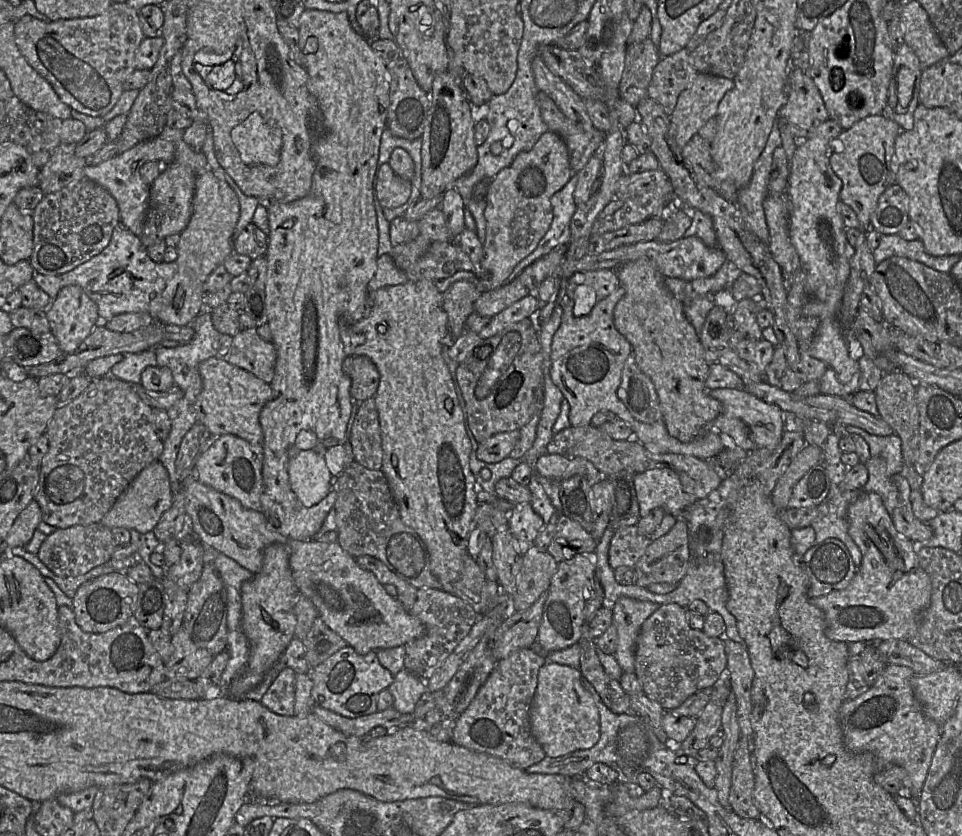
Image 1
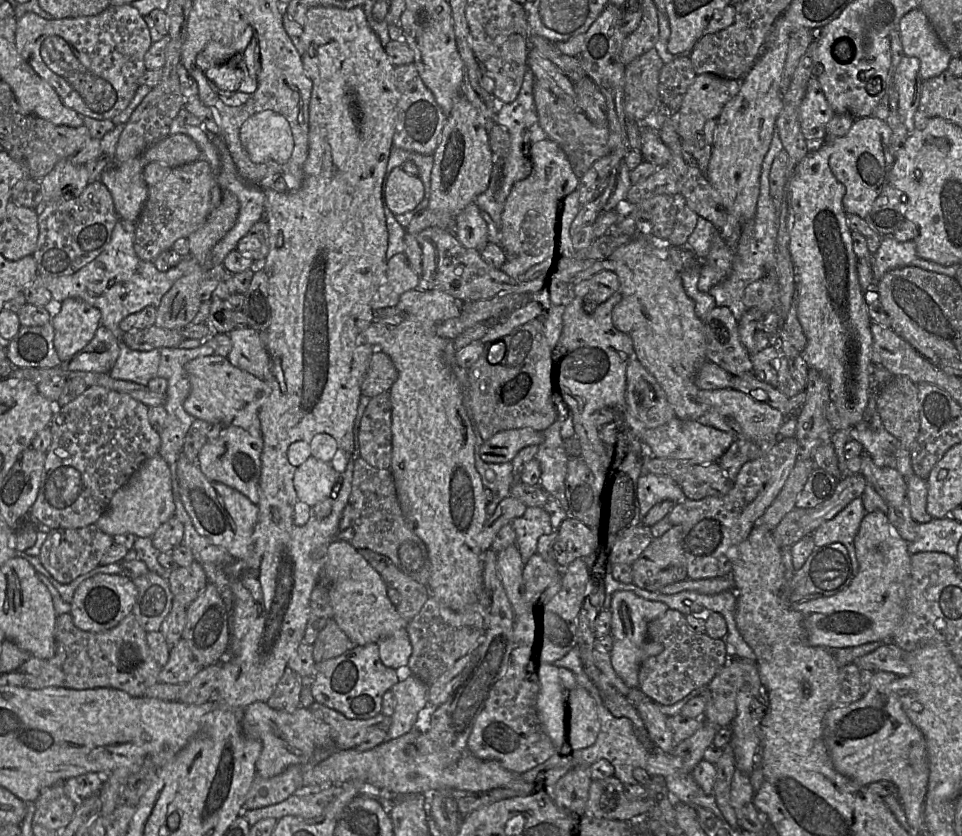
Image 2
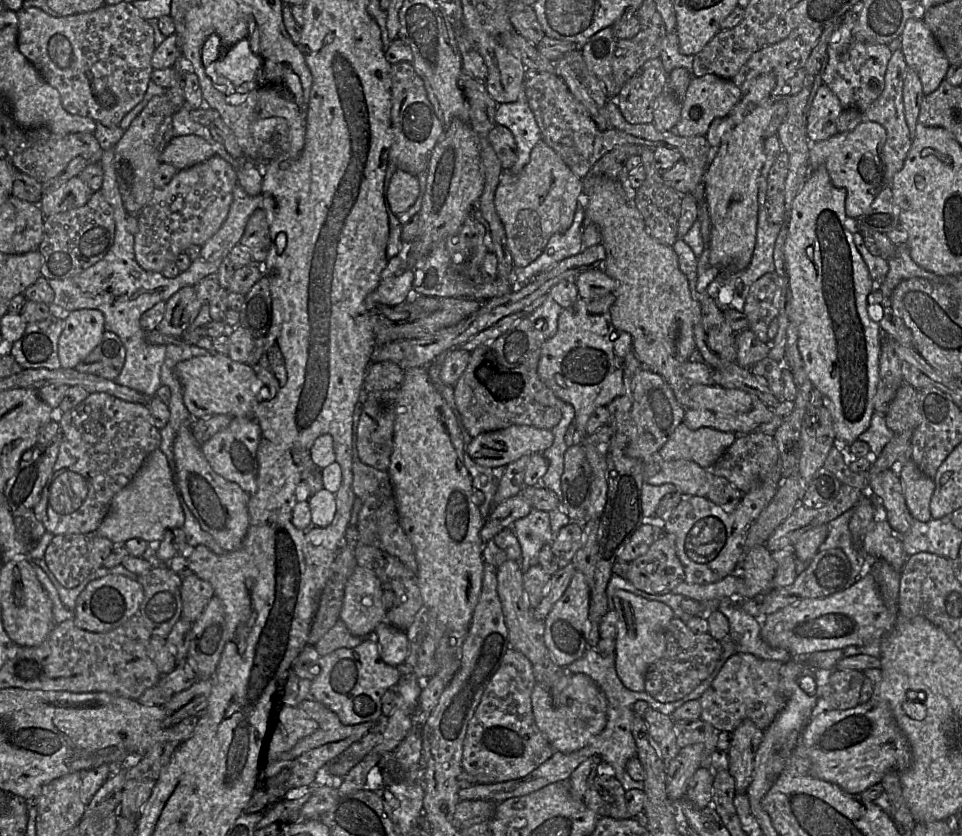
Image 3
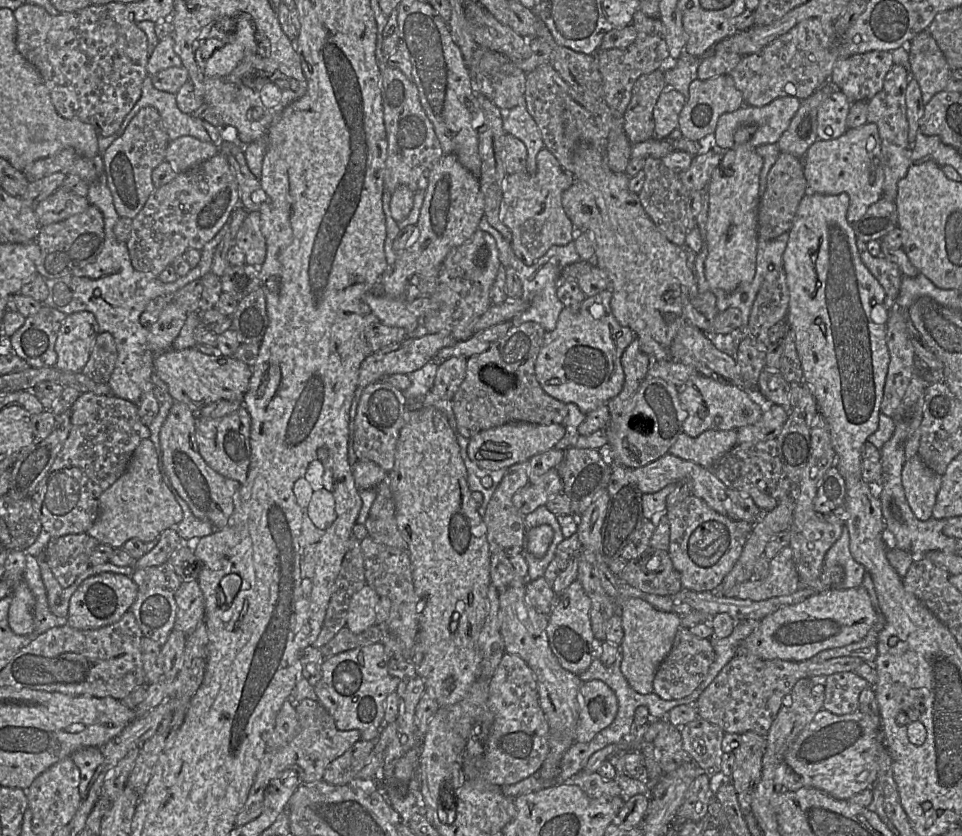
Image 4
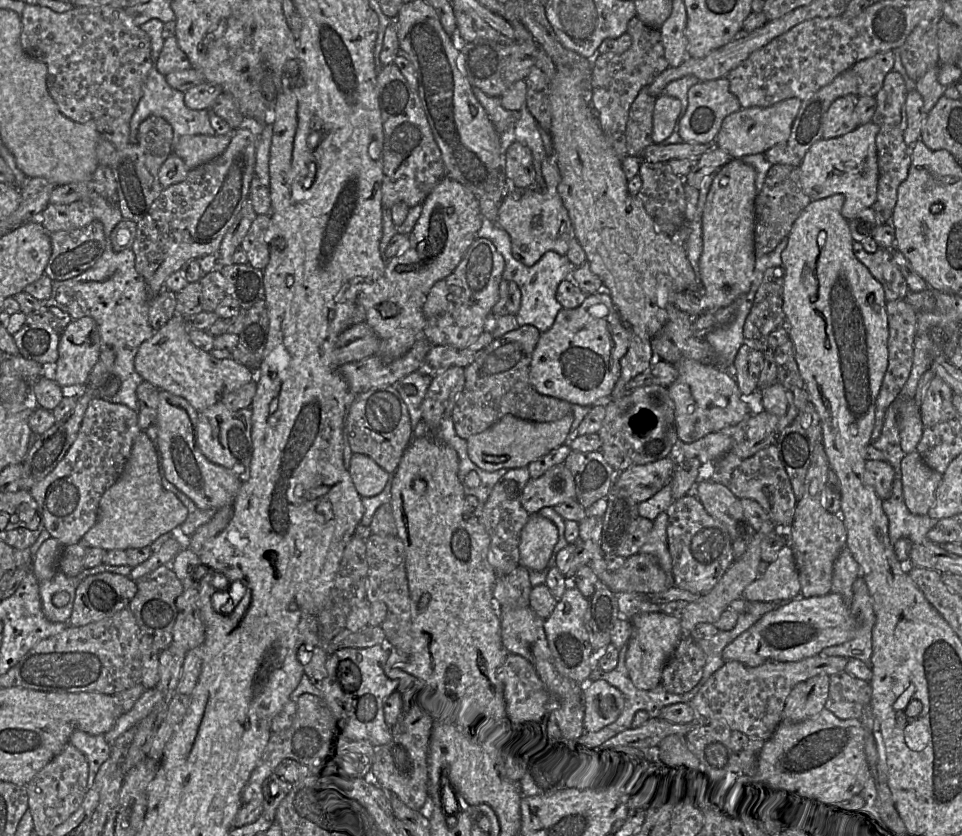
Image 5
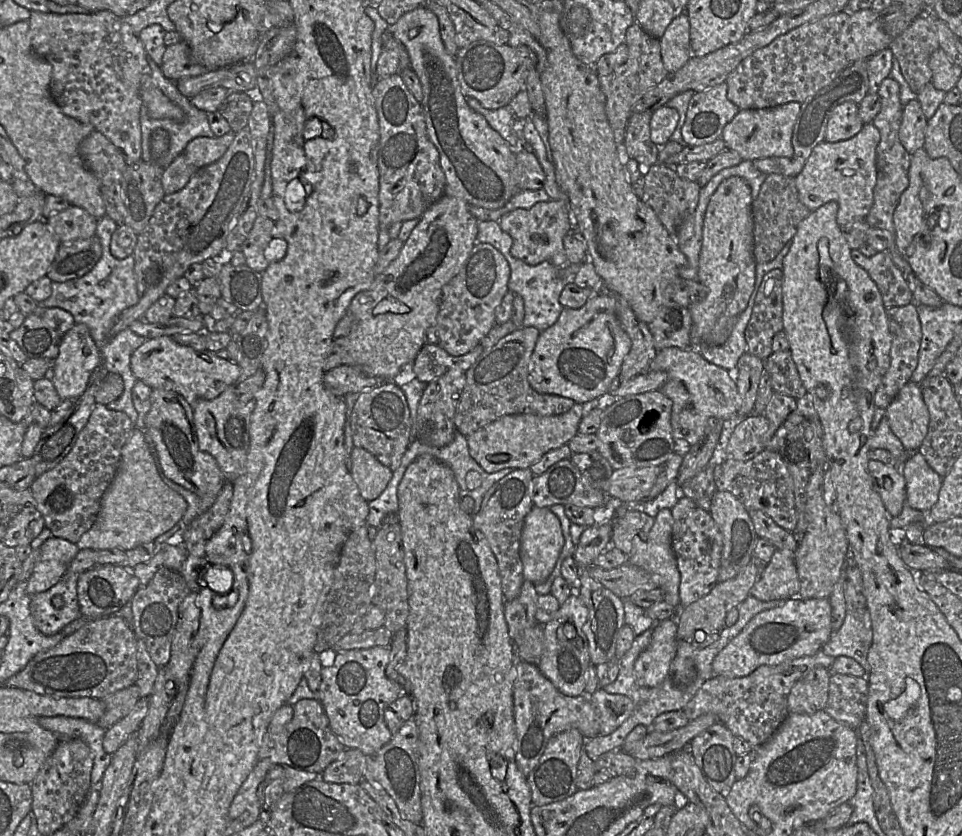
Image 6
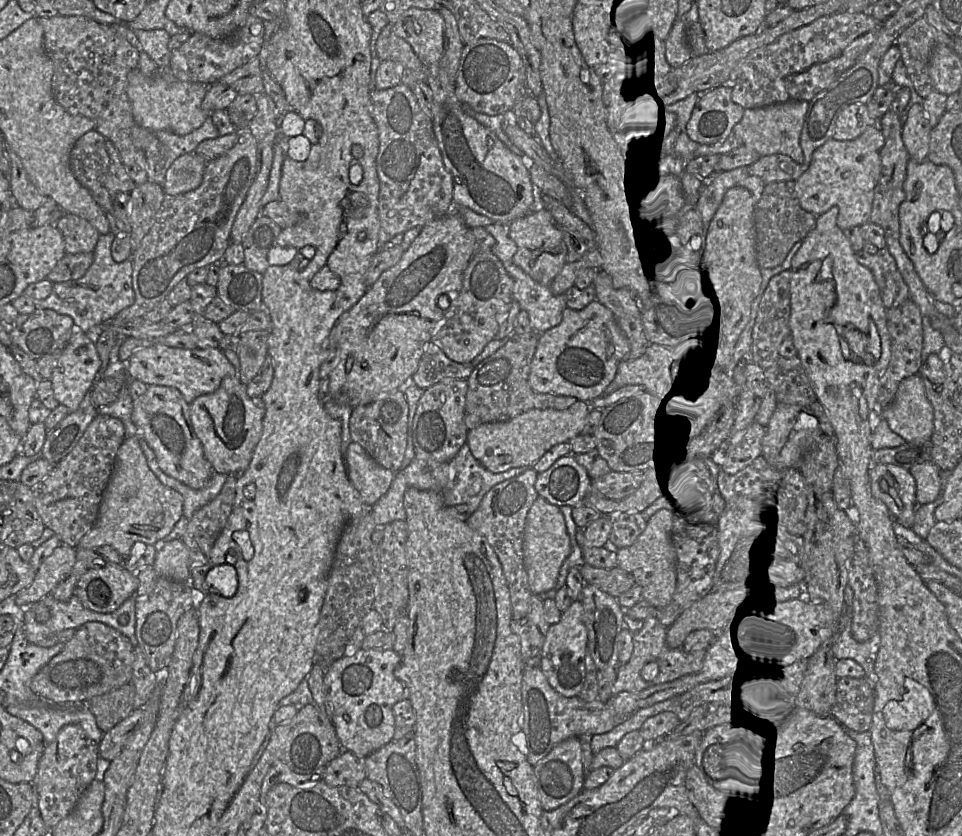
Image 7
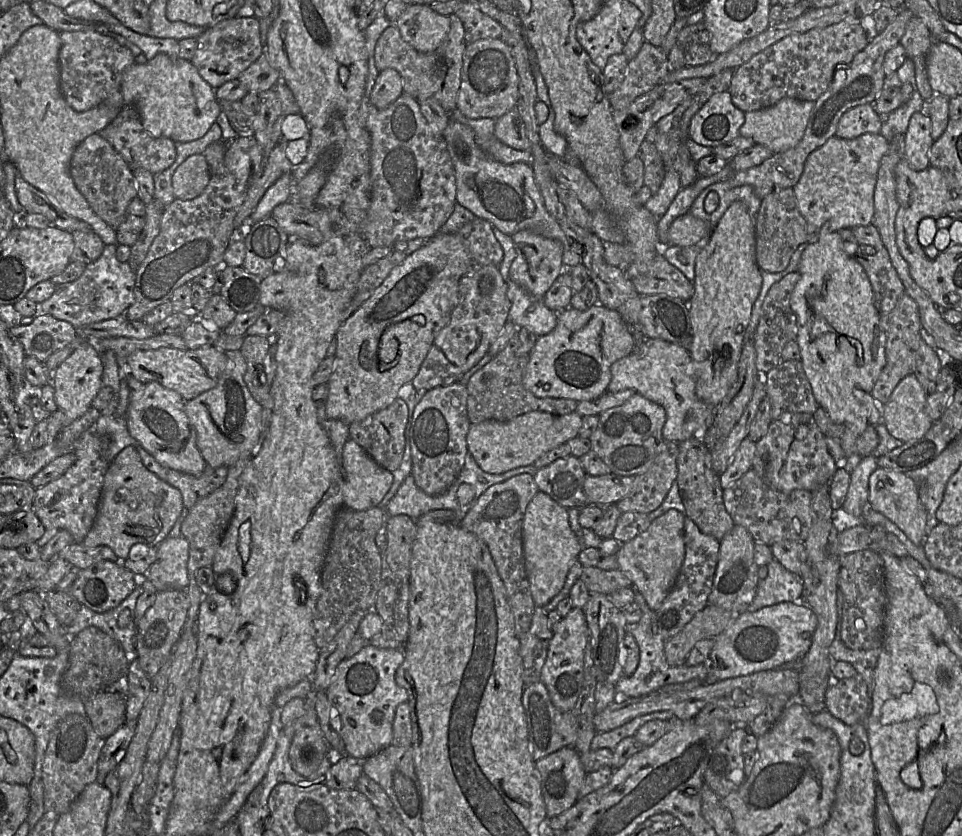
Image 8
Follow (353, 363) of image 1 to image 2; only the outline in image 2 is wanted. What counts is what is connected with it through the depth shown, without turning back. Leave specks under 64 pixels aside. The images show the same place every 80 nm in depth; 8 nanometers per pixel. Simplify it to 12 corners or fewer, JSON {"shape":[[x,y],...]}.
{"shape":[[375,350],[361,384],[372,398],[388,391],[398,372],[391,358]]}

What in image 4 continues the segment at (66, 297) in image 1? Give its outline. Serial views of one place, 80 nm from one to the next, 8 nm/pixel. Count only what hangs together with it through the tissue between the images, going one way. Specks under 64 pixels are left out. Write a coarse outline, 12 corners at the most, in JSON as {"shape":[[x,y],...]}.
{"shape":[[93,313],[67,315],[55,366],[81,372],[99,333]]}

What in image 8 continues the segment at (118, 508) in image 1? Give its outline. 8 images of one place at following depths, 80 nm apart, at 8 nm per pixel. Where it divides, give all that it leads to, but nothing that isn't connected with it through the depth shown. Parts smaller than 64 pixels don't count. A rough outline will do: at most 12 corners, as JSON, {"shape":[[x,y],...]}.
{"shape":[[127,446],[105,473],[82,544],[122,562],[157,547],[181,492]]}

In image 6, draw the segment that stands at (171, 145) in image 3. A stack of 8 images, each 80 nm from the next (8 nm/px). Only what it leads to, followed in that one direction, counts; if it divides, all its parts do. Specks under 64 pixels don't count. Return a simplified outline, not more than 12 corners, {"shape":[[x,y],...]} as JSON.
{"shape":[[235,133],[197,137],[183,154],[196,168],[219,160]]}

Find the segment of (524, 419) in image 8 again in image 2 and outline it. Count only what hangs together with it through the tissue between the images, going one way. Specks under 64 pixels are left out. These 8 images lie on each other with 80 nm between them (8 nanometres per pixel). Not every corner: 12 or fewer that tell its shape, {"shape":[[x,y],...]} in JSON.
{"shape":[[503,430],[479,441],[485,463],[511,462],[521,449],[539,446],[543,432]]}

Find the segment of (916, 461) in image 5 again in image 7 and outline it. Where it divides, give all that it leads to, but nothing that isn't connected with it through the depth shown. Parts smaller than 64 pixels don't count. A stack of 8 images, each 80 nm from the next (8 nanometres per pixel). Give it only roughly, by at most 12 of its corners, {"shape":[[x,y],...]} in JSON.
{"shape":[[932,461],[910,468],[916,502],[923,505],[942,494],[940,469]]}

